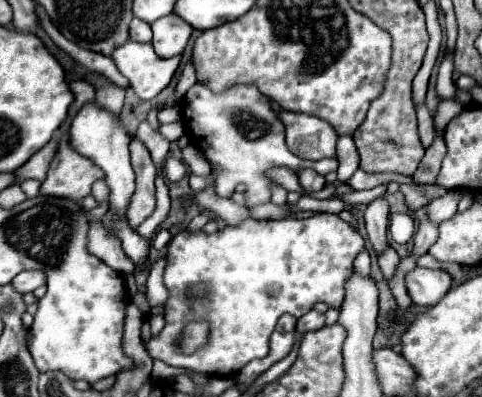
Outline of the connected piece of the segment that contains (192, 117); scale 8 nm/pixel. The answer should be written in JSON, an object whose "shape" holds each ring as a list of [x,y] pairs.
{"shape":[[[197,83],[187,91],[183,99],[183,113],[185,113],[183,123],[185,123],[187,135],[195,141],[197,147],[201,147],[207,153],[209,161],[217,167],[217,171],[213,171],[217,197],[229,199],[237,183],[243,183],[247,209],[253,209],[257,205],[271,201],[271,193],[269,193],[271,181],[265,177],[265,171],[271,167],[285,165],[293,171],[311,167],[321,175],[337,171],[337,159],[307,161],[293,155],[285,143],[283,123],[279,121],[277,113],[269,107],[267,97],[263,97],[251,85],[231,87],[229,91],[217,95],[209,91],[205,85]]]}

